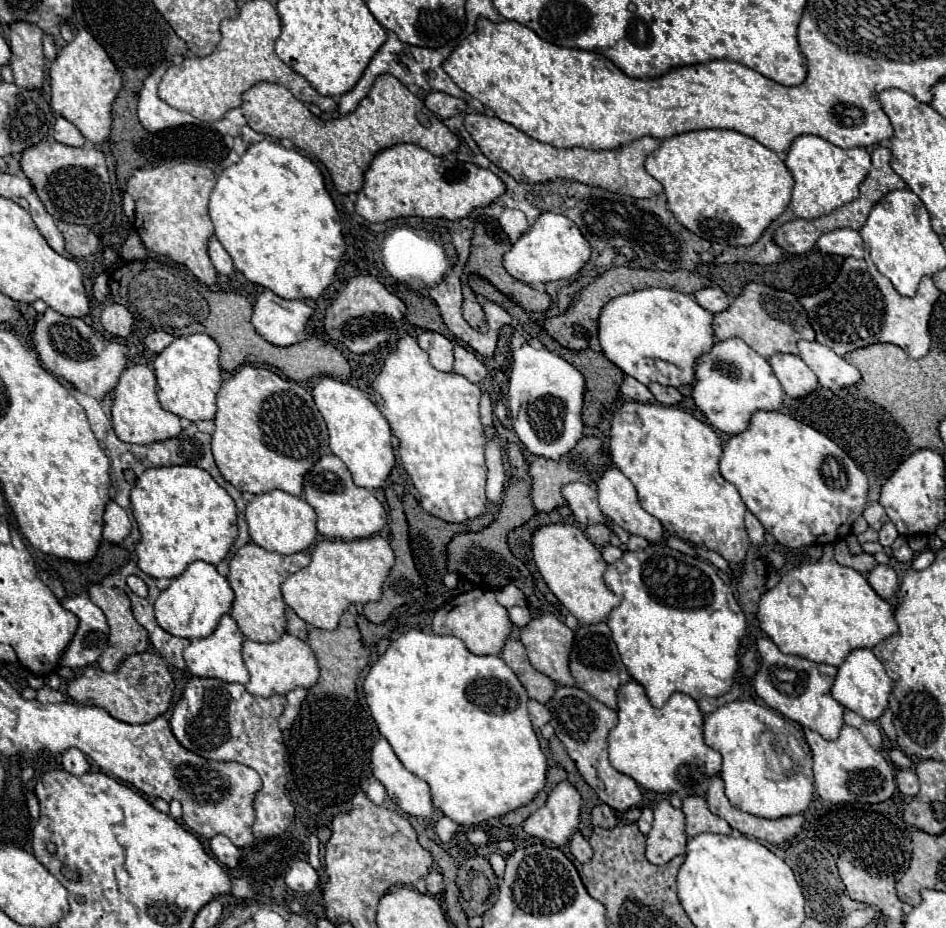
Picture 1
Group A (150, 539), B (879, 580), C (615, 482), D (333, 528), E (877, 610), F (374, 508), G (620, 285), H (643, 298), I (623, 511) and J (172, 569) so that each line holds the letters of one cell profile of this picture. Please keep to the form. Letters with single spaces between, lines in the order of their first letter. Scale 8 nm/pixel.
A J
B
C I
D F
E
G
H

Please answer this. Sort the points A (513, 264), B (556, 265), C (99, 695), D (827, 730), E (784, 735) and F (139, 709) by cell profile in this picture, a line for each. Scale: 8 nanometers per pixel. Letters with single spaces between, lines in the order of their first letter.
A B
C F
D
E

